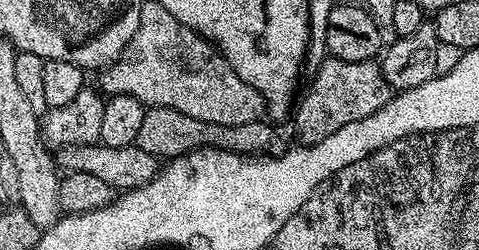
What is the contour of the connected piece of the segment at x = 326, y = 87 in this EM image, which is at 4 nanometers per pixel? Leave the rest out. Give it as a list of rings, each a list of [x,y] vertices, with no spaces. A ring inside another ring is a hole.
[[[326,57],[316,68],[315,75],[317,77],[309,93],[302,103],[300,100],[296,104],[292,116],[293,127],[297,130],[296,142],[307,147],[323,141],[323,137],[331,137],[335,129],[343,129],[343,125],[351,125],[351,121],[363,121],[363,117],[371,117],[371,113],[383,109],[383,105],[387,105],[391,98],[391,88],[377,61],[343,61]]]

